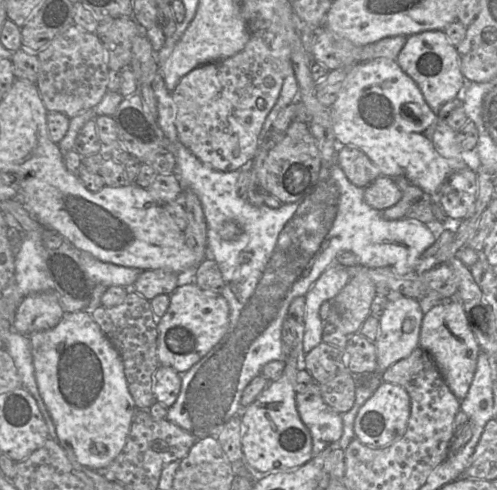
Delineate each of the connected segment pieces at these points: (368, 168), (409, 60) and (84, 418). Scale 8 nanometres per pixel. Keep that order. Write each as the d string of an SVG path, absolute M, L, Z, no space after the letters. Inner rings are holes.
M338 146L336 162L347 179L360 188L365 188L379 176L384 176L371 159L355 146Z
M443 30L424 31L407 37L397 62L420 88L425 101L437 113L447 102L460 98L467 83L460 69L460 58L455 47Z
M87 311L65 313L59 323L29 336L39 393L56 429L57 441L71 460L93 469L107 468L124 448L136 413L123 361Z

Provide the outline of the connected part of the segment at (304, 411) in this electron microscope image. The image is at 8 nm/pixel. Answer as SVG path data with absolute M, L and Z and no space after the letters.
M312 383L305 391L296 394L296 407L311 433L312 457L340 439L342 415L324 402L318 383Z

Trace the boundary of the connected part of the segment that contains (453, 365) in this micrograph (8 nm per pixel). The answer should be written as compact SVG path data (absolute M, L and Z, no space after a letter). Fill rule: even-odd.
M458 299L442 301L424 314L419 346L432 357L451 392L458 400L463 400L473 380L481 350L467 324L463 306Z

